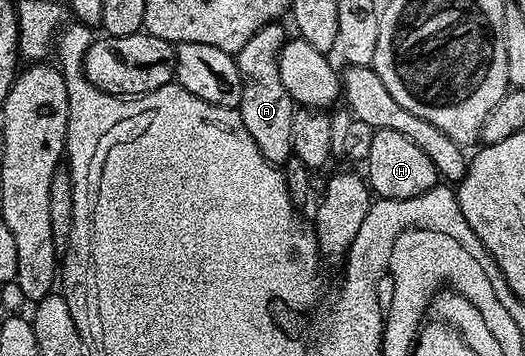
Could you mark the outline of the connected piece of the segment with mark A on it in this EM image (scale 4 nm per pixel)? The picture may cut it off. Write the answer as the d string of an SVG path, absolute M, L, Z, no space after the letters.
M274 22L263 26L235 53L239 66L239 78L243 82L240 113L243 126L255 138L255 146L272 164L281 166L293 155L291 142L291 122L295 105L287 94L287 86L283 86L283 78L279 78L279 54L287 39L284 23Z

